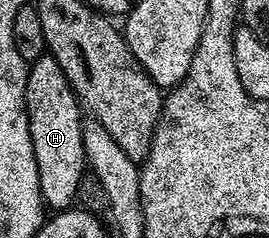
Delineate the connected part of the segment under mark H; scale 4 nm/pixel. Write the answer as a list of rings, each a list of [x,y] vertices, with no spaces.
[[[44,52],[37,61],[30,63],[27,72],[27,119],[29,136],[33,140],[33,156],[37,160],[39,187],[44,203],[52,211],[66,210],[76,205],[79,185],[83,182],[83,170],[87,161],[82,143],[84,117],[81,103],[71,91],[61,64]]]

